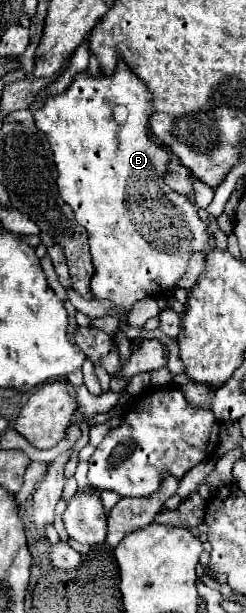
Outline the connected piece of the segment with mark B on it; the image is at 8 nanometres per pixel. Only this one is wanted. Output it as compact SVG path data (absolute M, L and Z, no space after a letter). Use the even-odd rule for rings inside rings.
M125 62L117 64L113 76L91 78L87 72L77 74L67 92L49 96L45 106L35 112L37 128L45 132L53 148L59 172L59 194L73 208L77 222L89 234L95 266L91 290L97 300L113 300L123 310L131 310L131 306L145 296L156 296L173 288L185 274L191 252L207 252L211 246L207 226L197 216L191 202L163 184L165 164L171 156L147 136L151 112L153 108L147 86L127 68Z

